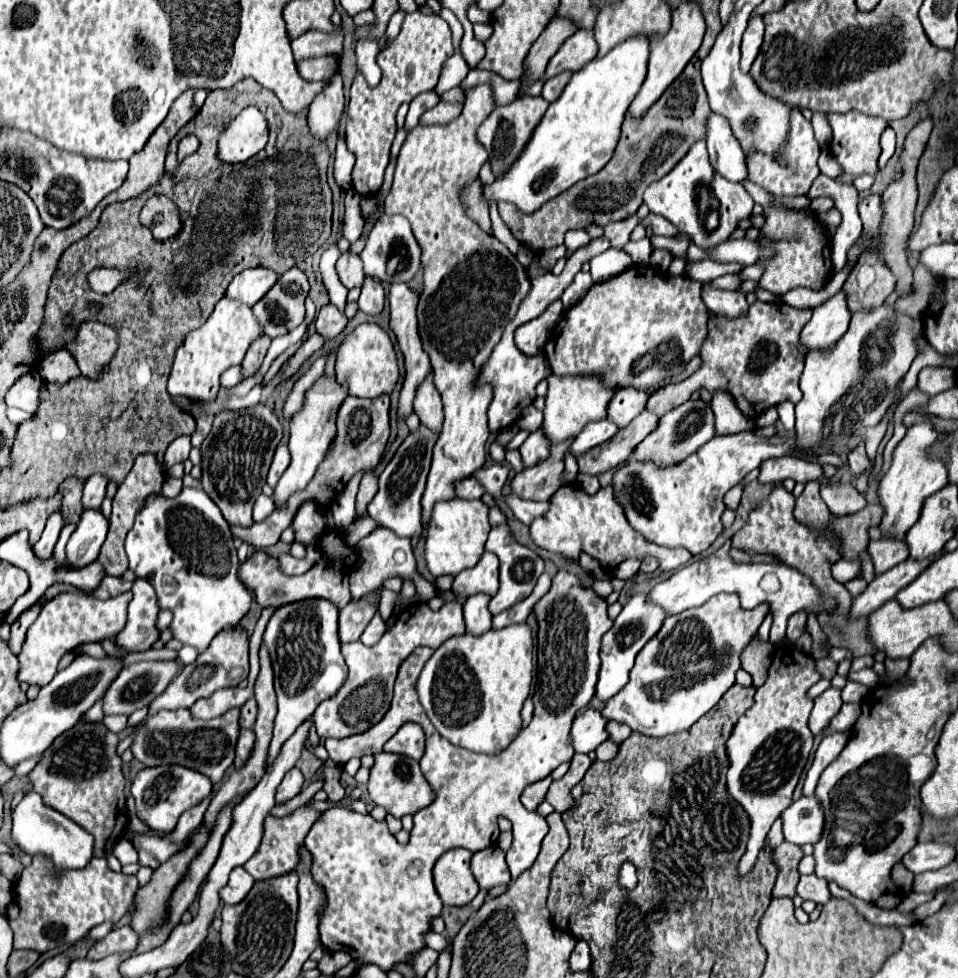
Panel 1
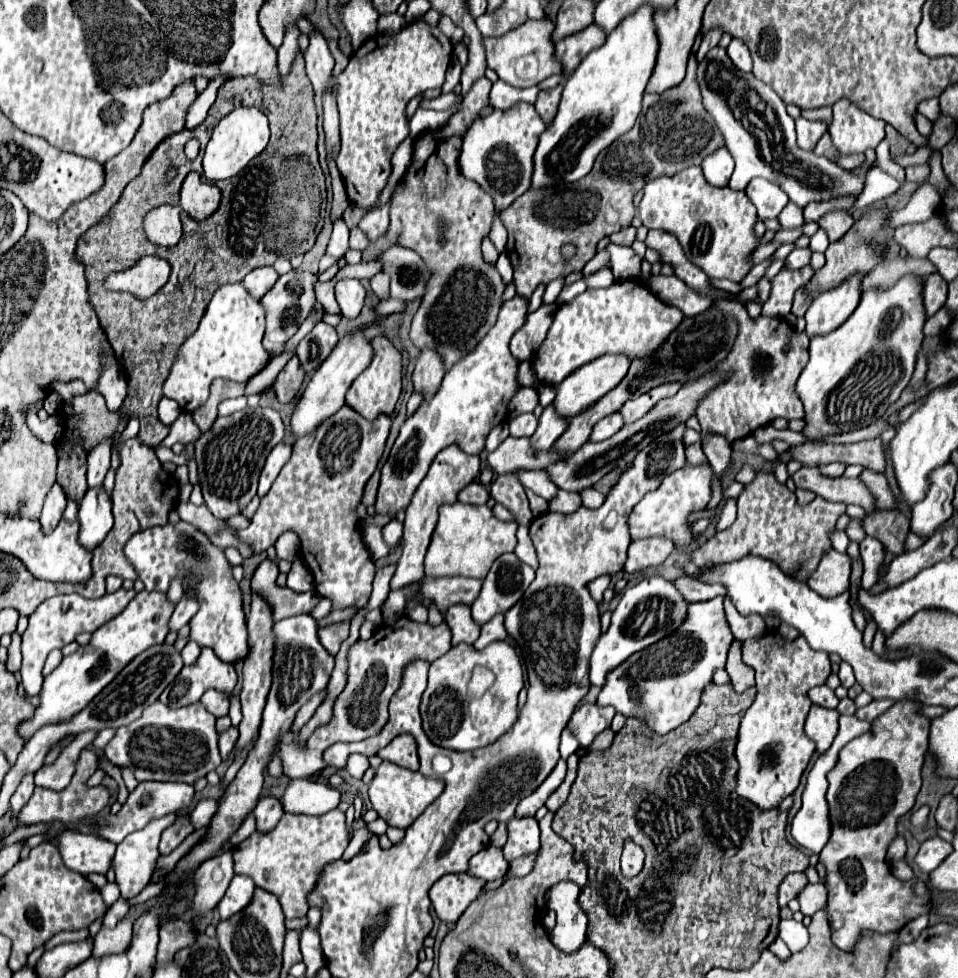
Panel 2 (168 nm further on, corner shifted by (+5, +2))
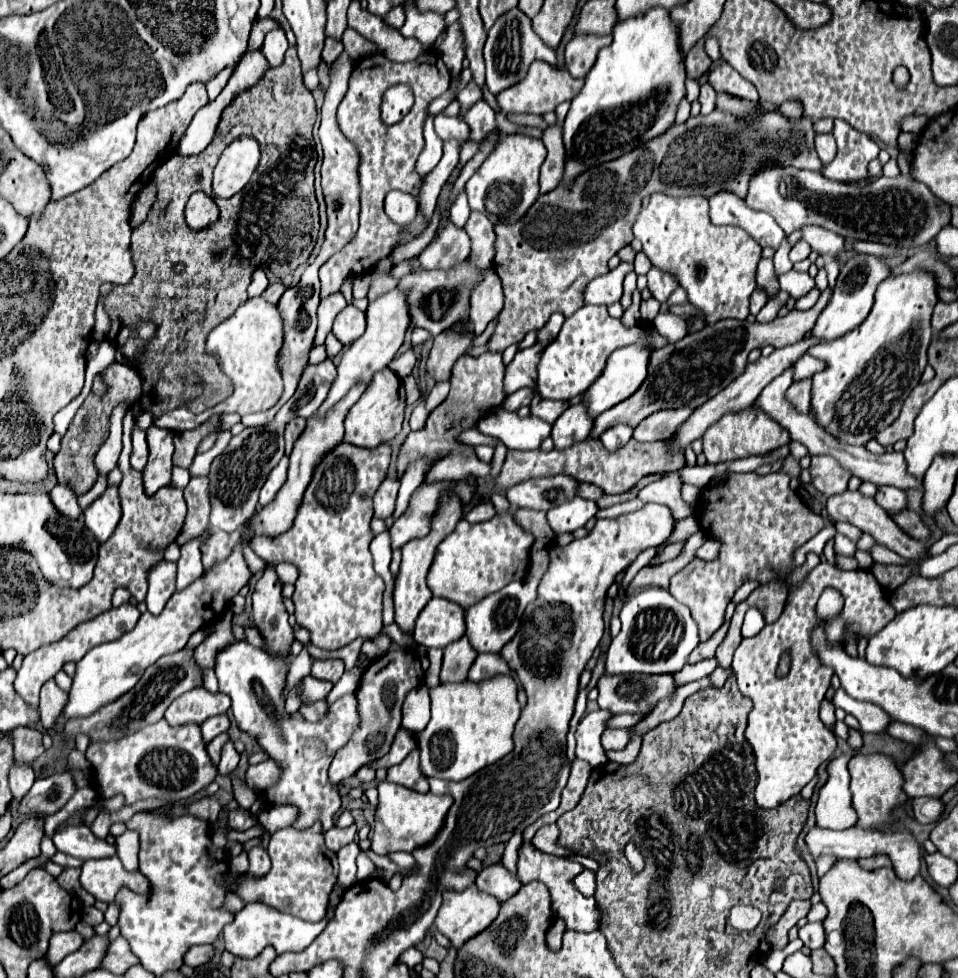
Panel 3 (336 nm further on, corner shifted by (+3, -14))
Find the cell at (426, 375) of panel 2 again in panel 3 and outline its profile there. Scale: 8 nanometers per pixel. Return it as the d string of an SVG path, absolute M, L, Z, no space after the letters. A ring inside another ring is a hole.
M448 332L446 336L438 334L434 338L434 346L426 362L426 372L434 378L434 382L444 382L450 378L454 362L464 354L468 344L470 344L470 338L460 336L458 332Z

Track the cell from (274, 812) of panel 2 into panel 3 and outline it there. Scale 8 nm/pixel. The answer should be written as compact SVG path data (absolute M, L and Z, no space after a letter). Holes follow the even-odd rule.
M256 844L248 852L248 858L250 858L250 870L248 870L250 876L262 876L270 870L270 856L268 856L268 850L264 846Z

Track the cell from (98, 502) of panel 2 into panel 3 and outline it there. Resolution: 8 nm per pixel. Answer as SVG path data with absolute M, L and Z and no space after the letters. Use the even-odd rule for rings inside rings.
M116 486L106 488L106 492L84 510L86 528L94 534L98 542L104 542L112 536L120 516L122 512L120 512L120 498Z

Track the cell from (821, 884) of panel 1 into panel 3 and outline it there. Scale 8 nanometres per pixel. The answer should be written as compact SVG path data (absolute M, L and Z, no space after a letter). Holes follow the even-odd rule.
M808 922L806 926L802 926L798 930L800 934L800 940L810 948L810 950L816 950L820 946L824 946L824 940L826 940L826 934L824 934L824 924L822 922Z

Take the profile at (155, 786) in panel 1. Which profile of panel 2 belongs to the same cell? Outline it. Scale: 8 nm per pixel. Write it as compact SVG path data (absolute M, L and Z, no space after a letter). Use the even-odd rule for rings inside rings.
M140 782L138 788L134 792L130 792L126 804L120 808L120 812L116 816L102 816L102 818L94 818L94 828L96 834L104 840L110 840L114 844L120 844L120 840L124 840L128 834L144 828L150 820L154 818L162 818L164 814L170 812L184 812L190 808L192 804L192 796L194 796L194 788L190 784L174 784L174 782Z

